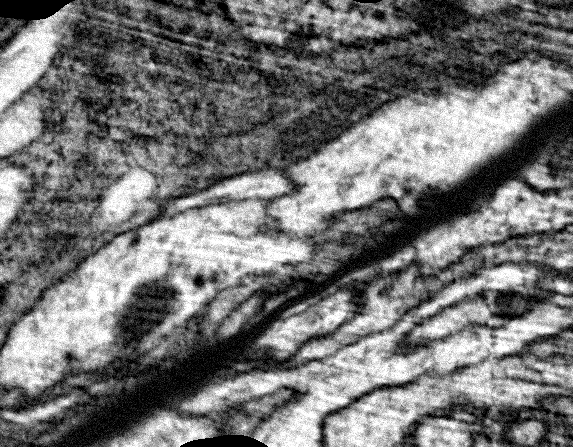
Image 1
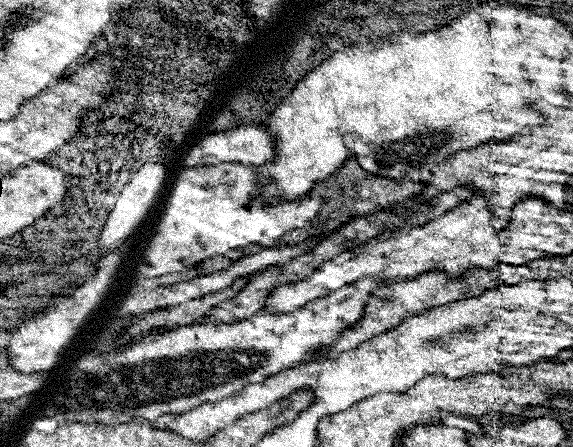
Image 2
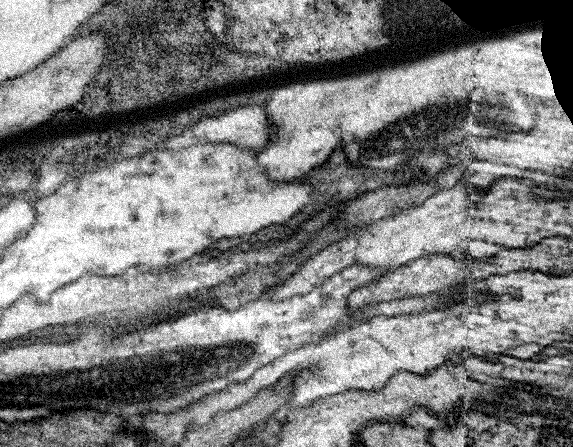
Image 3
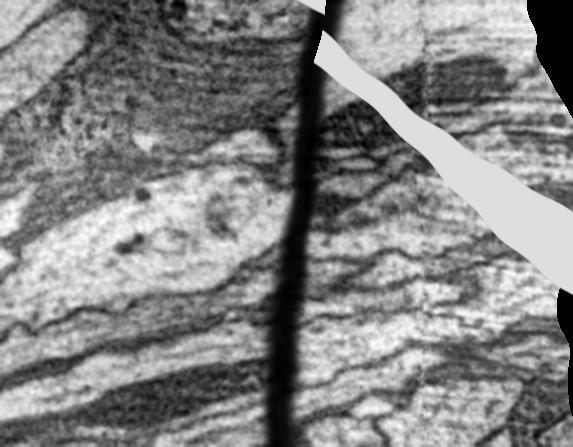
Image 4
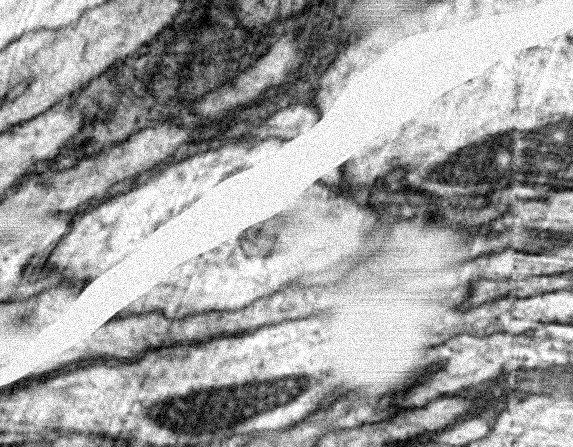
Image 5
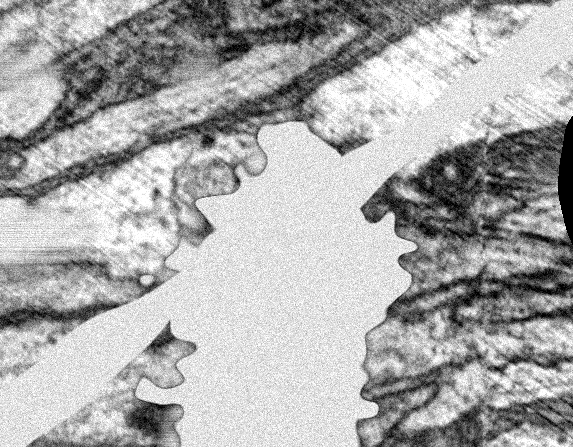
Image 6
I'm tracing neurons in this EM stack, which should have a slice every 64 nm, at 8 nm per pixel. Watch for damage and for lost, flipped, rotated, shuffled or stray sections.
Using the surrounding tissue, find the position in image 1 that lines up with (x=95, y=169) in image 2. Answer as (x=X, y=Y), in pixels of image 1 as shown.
(x=78, y=165)

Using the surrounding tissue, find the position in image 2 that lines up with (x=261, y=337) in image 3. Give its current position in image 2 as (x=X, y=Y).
(x=281, y=341)

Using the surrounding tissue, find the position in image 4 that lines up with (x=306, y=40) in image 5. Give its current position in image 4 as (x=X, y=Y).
(x=278, y=65)

